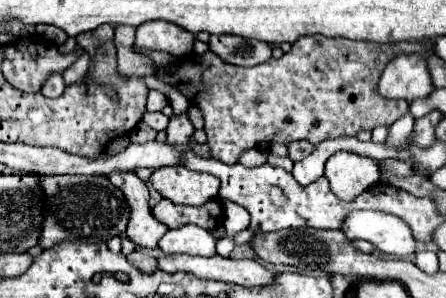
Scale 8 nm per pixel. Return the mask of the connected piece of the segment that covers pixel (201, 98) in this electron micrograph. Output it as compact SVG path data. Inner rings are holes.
M314 34L314 36L302 36L298 42L292 44L292 50L286 52L280 60L276 58L270 58L268 62L262 62L262 64L256 64L256 66L250 66L250 68L244 68L244 66L232 66L228 62L224 62L220 56L216 56L214 52L206 52L202 56L184 56L180 62L178 62L178 68L172 70L170 74L162 74L162 72L156 72L158 78L162 78L164 82L172 82L176 88L182 90L182 94L188 96L188 100L198 106L202 110L202 116L204 116L204 130L206 130L206 136L208 136L208 146L210 146L210 154L212 158L224 162L224 164L236 164L238 162L238 156L246 150L246 148L256 148L260 142L282 142L282 144L288 144L292 140L308 140L312 144L318 144L326 138L338 138L338 136L356 136L362 128L364 130L374 130L376 126L390 126L392 122L396 122L402 114L406 114L408 110L408 104L398 104L398 100L386 100L382 96L376 94L376 82L378 82L378 76L382 74L384 66L396 58L398 54L426 54L424 50L424 44L422 42L396 42L396 44L376 44L376 42L364 42L364 40L346 40L346 38L326 38L326 36L320 36L320 34Z

